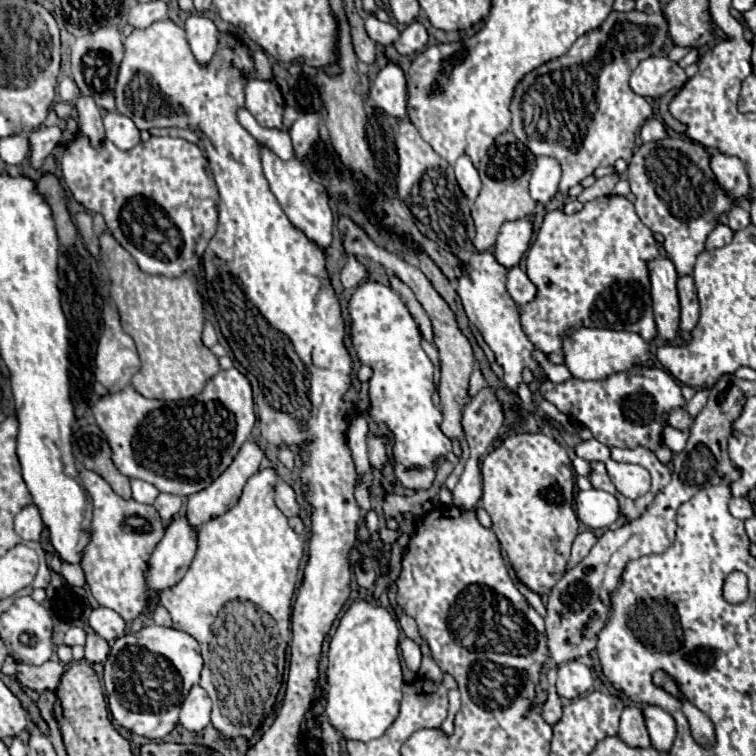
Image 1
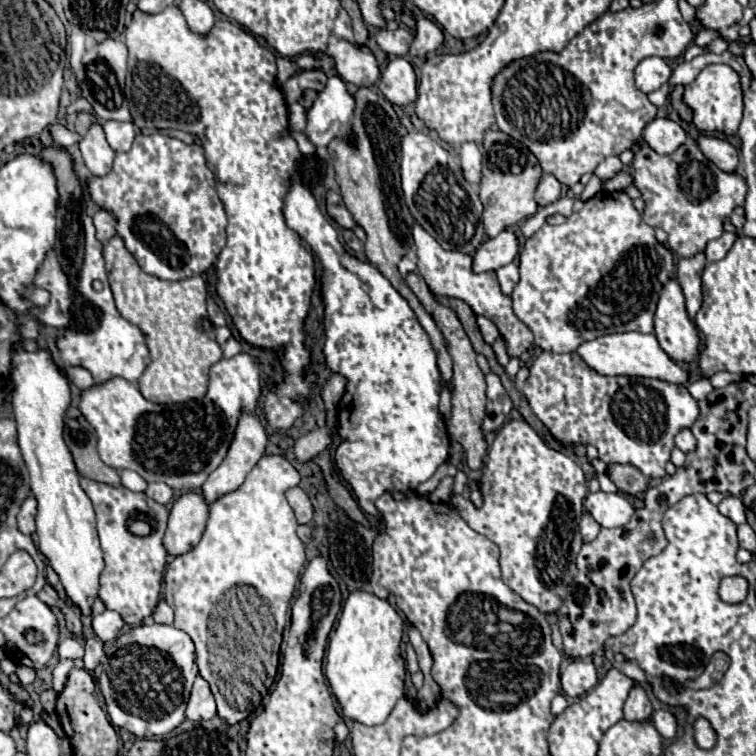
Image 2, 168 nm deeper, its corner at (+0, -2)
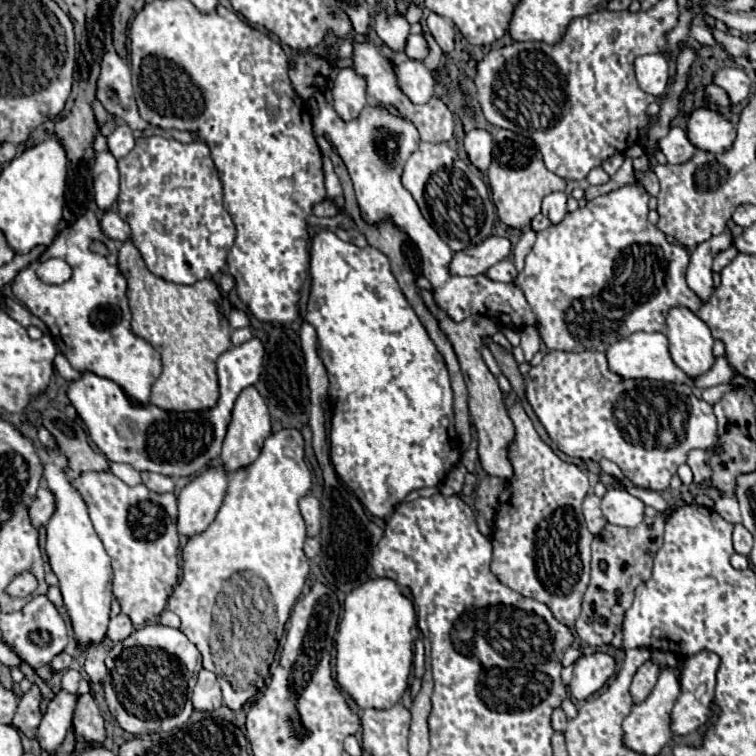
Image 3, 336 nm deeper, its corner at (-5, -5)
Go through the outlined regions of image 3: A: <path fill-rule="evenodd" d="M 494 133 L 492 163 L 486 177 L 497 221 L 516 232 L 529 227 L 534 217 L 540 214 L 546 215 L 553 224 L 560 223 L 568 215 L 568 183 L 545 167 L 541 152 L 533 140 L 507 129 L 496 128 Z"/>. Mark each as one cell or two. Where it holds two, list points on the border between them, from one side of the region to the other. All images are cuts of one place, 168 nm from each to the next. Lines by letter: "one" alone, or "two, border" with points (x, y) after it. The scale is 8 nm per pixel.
A: two, border (566, 191), (558, 189), (549, 192), (541, 200), (542, 213)

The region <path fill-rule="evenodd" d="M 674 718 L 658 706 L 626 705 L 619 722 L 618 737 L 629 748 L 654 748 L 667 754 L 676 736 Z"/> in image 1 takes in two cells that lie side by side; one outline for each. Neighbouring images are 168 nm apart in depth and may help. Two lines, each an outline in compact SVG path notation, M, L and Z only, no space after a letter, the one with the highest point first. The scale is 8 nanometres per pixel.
M626 705L619 722L618 737L629 748L651 747L650 735L645 726L643 712L639 705Z
M641 706L645 726L650 735L651 748L658 753L667 754L676 736L676 723L674 718L658 706Z

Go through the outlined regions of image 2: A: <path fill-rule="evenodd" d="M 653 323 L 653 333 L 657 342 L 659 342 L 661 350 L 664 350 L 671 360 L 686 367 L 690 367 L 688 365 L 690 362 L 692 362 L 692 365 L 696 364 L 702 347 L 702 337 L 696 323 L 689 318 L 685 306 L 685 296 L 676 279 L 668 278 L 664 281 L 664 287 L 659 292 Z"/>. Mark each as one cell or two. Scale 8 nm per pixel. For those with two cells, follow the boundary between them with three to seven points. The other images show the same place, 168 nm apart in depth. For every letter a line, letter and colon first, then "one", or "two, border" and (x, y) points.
A: one

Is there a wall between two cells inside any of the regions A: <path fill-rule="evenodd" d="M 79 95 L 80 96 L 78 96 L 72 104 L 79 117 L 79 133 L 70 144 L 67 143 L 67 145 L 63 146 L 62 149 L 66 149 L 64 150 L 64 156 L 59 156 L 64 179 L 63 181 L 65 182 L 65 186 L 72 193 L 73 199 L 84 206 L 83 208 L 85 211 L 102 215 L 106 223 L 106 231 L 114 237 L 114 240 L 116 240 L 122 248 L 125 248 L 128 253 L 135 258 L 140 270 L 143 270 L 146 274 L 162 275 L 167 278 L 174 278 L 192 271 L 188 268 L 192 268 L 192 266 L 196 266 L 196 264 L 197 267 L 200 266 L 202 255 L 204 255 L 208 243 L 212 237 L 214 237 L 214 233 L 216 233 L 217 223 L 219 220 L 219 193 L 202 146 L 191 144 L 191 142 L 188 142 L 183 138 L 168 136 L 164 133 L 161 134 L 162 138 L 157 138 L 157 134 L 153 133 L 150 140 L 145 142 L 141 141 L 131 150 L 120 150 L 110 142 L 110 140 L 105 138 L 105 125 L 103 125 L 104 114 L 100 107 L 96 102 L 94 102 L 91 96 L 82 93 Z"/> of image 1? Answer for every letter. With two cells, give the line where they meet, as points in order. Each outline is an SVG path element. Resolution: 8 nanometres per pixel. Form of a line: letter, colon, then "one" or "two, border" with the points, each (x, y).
A: two, border (79, 131), (97, 146), (104, 137)

